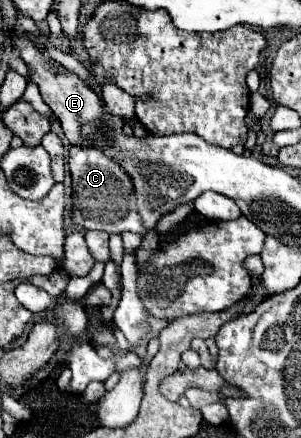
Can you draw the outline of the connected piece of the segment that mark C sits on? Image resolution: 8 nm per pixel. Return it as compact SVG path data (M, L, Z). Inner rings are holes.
M71 146L69 148L69 170L73 178L73 224L77 230L103 230L107 234L121 232L137 232L147 234L141 218L135 210L133 186L127 172L103 152L87 146Z

